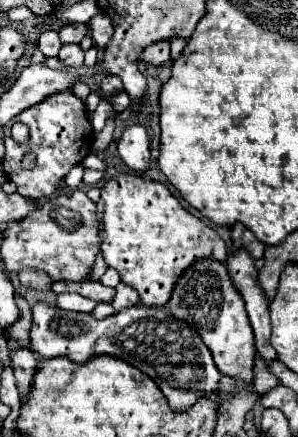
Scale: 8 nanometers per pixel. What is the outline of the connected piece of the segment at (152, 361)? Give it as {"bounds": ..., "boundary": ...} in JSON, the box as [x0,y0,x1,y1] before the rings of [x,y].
{"bounds":[32,303,220,411],"boundary":[[[44,303],[32,309],[32,351],[44,359],[68,357],[70,361],[82,365],[94,355],[112,355],[124,359],[160,387],[168,405],[176,411],[186,411],[202,397],[216,395],[220,371],[212,361],[210,349],[200,339],[198,331],[170,315],[168,309],[158,307],[128,307],[106,319],[96,319],[90,313],[72,313],[48,307]]]}

